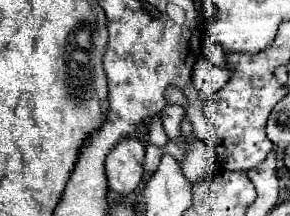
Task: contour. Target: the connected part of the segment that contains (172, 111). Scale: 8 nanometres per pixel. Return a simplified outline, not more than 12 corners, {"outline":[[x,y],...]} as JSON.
{"outline":[[168,105],[162,111],[168,139],[180,135],[184,107]]}

